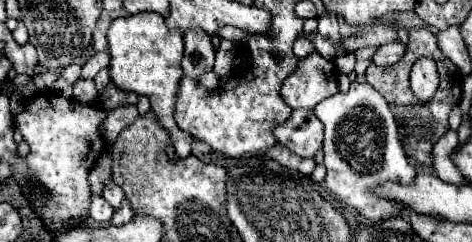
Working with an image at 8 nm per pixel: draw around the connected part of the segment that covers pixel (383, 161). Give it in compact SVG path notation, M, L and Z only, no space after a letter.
M351 83L347 93L335 93L323 99L313 111L325 125L323 163L327 167L327 189L369 223L401 217L403 207L399 203L385 201L385 197L379 197L373 191L387 181L413 185L417 175L401 147L401 137L397 133L397 123L389 103L369 83Z

